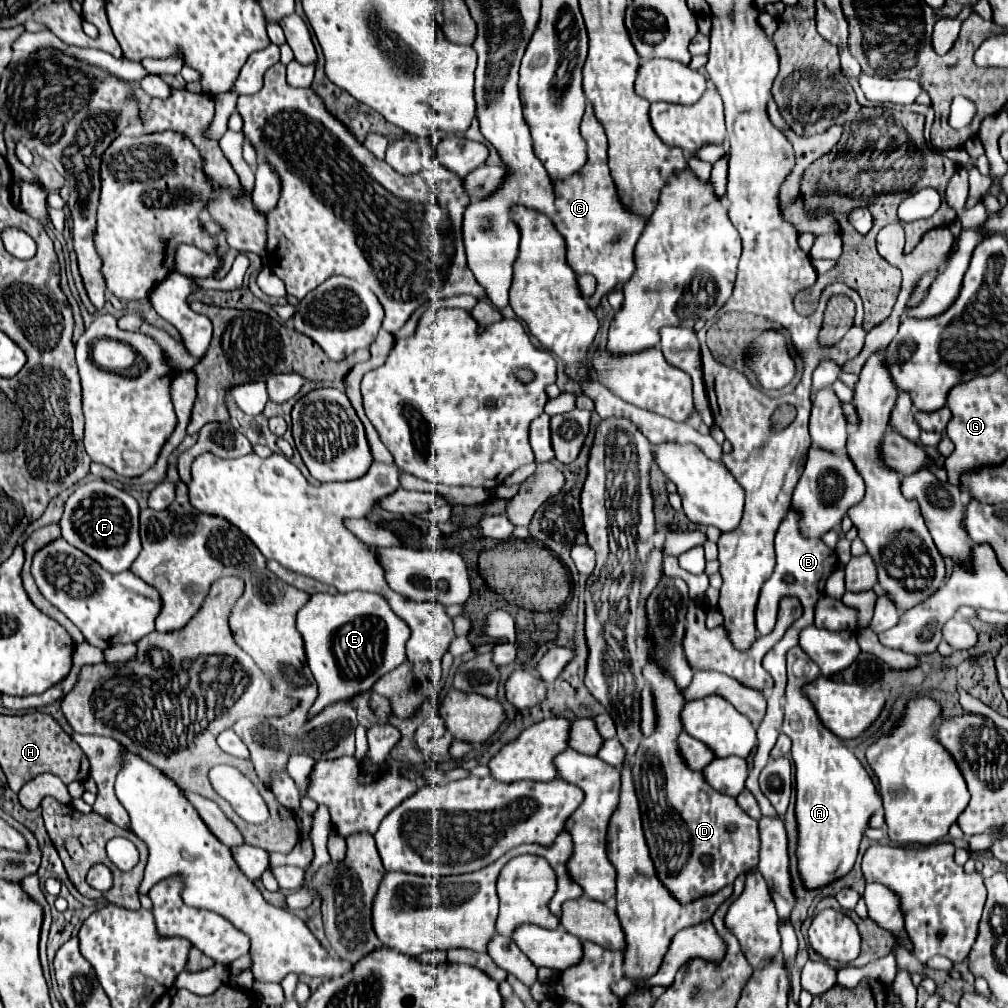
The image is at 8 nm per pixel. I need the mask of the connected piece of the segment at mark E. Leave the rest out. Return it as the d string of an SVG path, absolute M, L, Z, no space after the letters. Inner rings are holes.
M346 592L346 594L314 594L308 604L298 612L298 632L304 638L304 648L306 648L306 658L308 658L308 666L318 682L318 700L314 702L314 706L308 710L308 718L316 716L324 706L336 702L336 700L344 700L344 698L352 698L354 694L366 692L372 688L372 684L384 676L386 672L394 670L398 664L402 664L406 660L406 640L410 636L410 630L406 626L406 622L402 622L402 618L398 618L390 604L374 594L374 592Z

